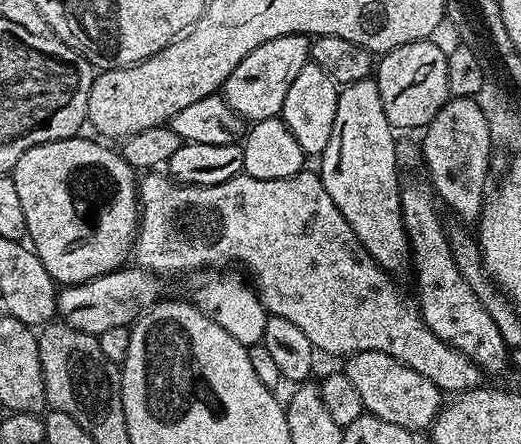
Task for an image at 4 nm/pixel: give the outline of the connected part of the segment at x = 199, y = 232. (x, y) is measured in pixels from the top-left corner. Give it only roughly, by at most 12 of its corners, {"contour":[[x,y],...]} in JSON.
{"contour":[[144,173],[134,265],[236,262],[316,351],[485,378],[433,336],[318,173]]}

